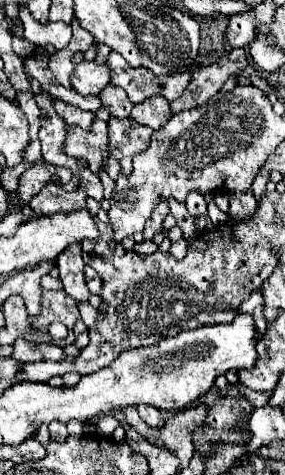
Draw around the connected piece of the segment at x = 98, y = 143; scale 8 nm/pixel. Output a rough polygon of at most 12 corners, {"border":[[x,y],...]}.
{"border":[[68,126],[64,152],[82,158],[96,174],[108,154],[108,126],[92,130]]}

